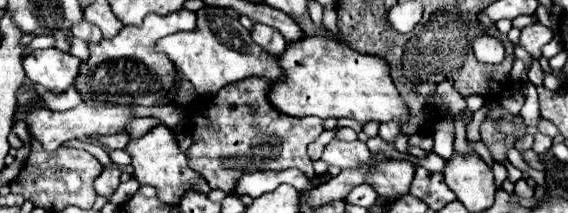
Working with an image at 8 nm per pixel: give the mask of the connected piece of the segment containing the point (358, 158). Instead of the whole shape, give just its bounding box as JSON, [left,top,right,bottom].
[323,140,371,168]

